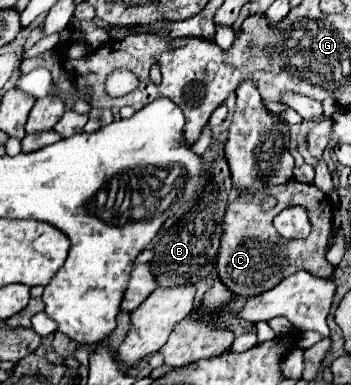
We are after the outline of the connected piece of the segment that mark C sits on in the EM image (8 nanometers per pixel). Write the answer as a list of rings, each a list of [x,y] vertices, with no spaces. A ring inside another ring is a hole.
[[[294,179],[294,183],[266,187],[262,193],[248,197],[240,195],[228,209],[226,209],[226,229],[222,235],[222,245],[218,251],[218,273],[224,285],[240,295],[240,297],[254,297],[260,295],[274,285],[278,285],[288,275],[294,275],[300,269],[306,269],[320,277],[332,277],[334,265],[326,261],[326,247],[332,231],[332,201],[322,197],[316,185],[306,185]],[[266,193],[266,195],[262,195]],[[264,197],[276,197],[276,207],[270,211],[262,209]],[[288,205],[302,205],[306,207],[312,223],[312,233],[306,239],[284,239],[276,233],[272,219]]]

